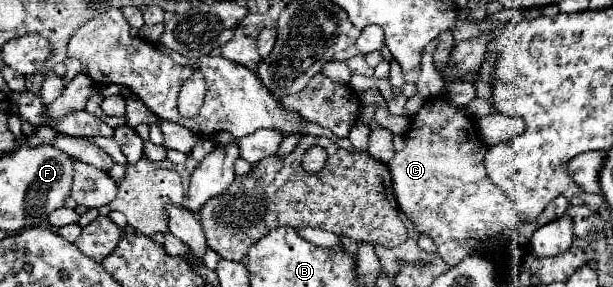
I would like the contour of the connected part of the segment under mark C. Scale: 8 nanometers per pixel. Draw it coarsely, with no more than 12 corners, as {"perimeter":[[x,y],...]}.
{"perimeter":[[428,100],[388,162],[398,206],[458,264],[460,242],[530,224],[484,170],[466,108]]}

